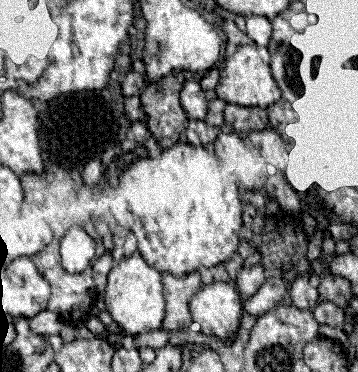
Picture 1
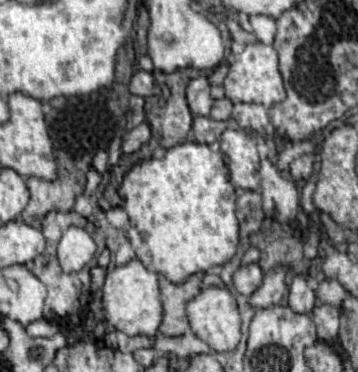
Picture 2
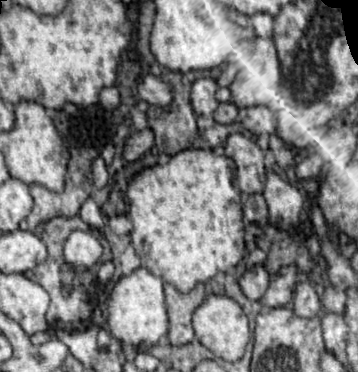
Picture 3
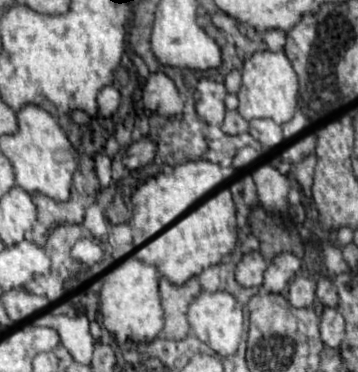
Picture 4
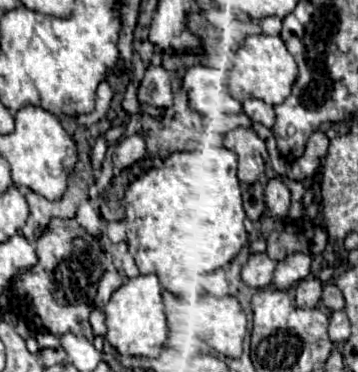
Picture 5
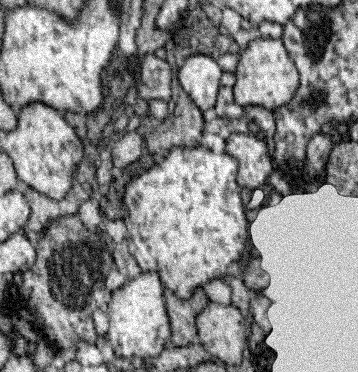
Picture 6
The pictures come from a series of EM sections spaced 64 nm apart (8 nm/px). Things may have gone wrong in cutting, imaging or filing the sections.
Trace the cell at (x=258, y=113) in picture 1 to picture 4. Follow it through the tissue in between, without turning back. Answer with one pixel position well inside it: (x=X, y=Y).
(x=267, y=133)

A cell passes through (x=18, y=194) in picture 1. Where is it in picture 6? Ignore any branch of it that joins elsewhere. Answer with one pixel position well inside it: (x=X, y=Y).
(x=4, y=215)

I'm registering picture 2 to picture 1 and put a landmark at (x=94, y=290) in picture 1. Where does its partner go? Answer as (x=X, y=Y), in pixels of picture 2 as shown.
(x=89, y=291)

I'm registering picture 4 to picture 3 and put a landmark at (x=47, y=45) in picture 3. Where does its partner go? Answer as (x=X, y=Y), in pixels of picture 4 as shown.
(x=46, y=45)

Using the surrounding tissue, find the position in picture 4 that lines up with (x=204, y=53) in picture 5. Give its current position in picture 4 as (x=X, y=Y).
(x=211, y=59)

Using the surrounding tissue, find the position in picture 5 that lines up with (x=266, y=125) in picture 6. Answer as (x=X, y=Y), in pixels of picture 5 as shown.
(x=267, y=120)

